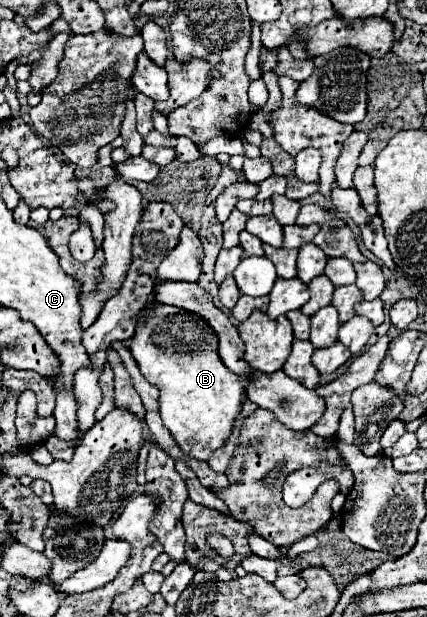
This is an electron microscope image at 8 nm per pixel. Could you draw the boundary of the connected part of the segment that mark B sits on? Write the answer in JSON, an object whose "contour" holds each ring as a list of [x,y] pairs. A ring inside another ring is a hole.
{"contour":[[[157,304],[147,320],[139,318],[129,350],[147,382],[159,388],[159,414],[175,442],[189,456],[207,460],[231,436],[249,386],[221,362],[215,330],[197,314]]]}

